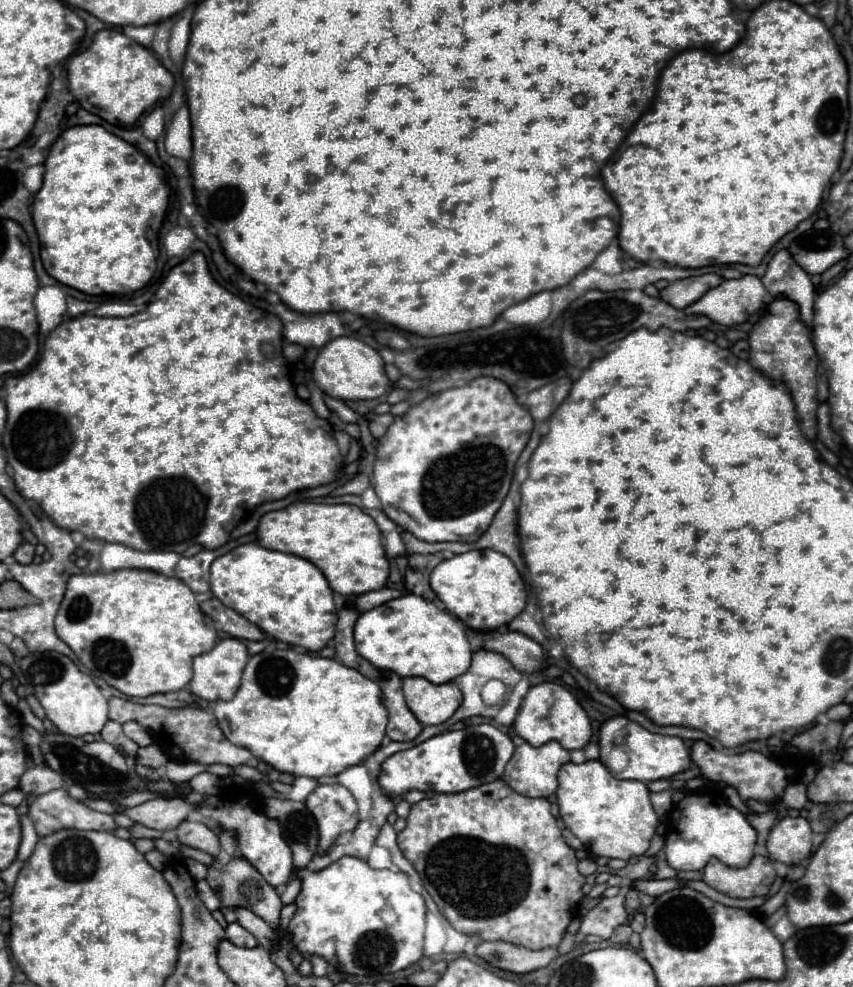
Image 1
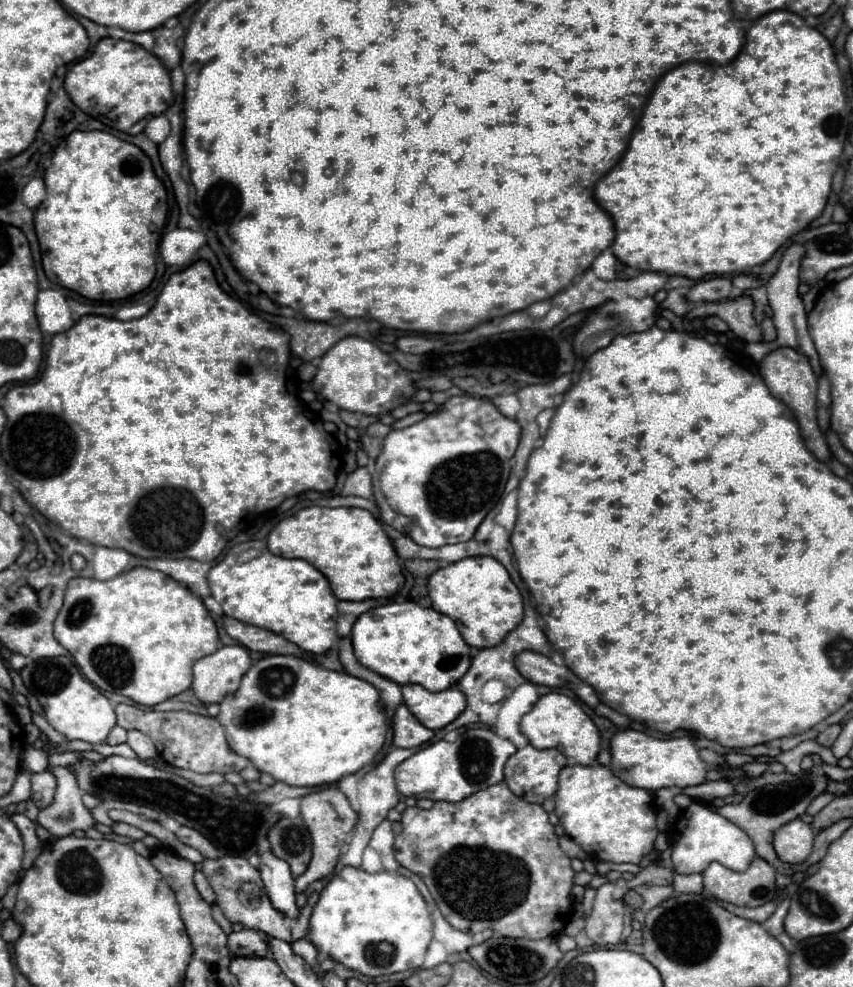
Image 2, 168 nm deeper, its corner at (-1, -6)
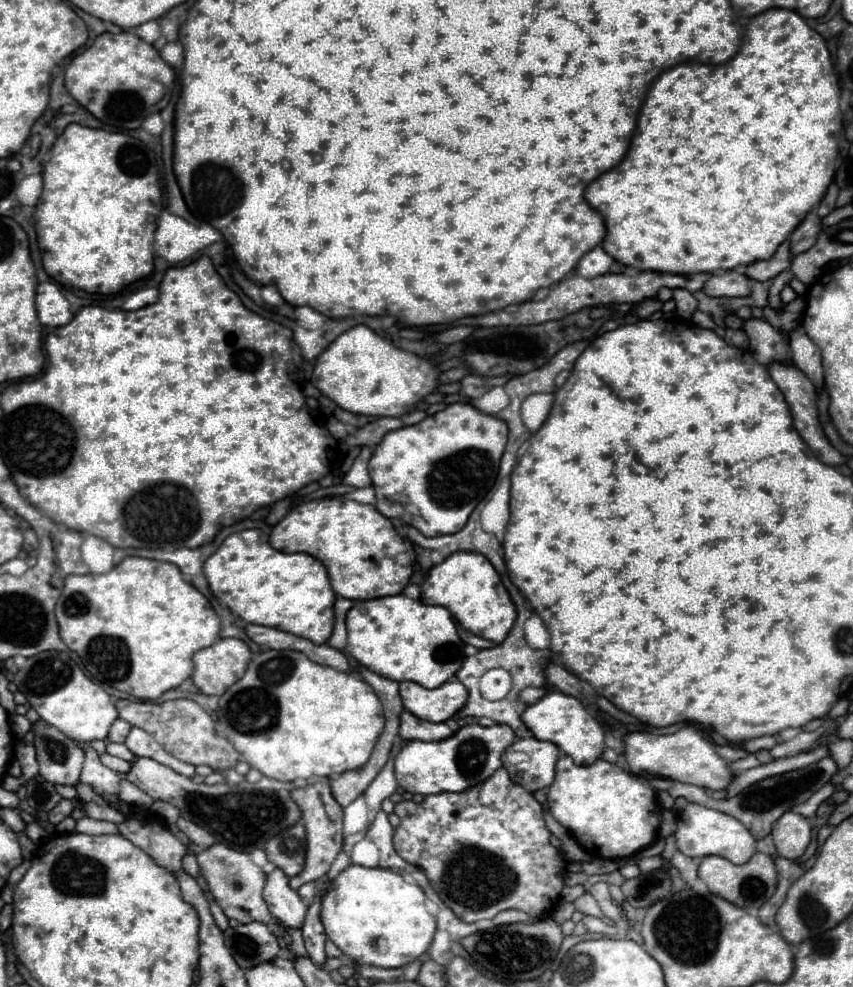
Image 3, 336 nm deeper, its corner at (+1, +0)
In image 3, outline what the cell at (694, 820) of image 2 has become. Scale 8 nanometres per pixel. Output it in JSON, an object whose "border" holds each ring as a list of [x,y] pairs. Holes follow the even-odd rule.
{"border":[[[689,803],[681,811],[675,839],[677,839],[677,849],[687,857],[721,855],[737,865],[747,863],[751,859],[751,855],[755,853],[755,843],[757,843],[755,837],[749,833],[749,829],[741,821],[737,821],[731,815],[725,815],[721,811],[697,805],[697,803]]]}

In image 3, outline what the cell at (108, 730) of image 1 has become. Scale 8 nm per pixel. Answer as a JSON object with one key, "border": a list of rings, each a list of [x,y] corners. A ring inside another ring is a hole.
{"border":[[[117,719],[117,721],[111,725],[111,729],[109,729],[109,737],[107,737],[107,741],[123,743],[123,741],[125,741],[125,737],[127,737],[127,733],[129,733],[129,729],[131,729],[131,725],[129,725],[127,721]]]}

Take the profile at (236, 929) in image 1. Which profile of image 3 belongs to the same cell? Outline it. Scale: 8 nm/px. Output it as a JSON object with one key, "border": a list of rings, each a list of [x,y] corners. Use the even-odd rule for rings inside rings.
{"border":[[[247,923],[225,931],[225,945],[241,969],[271,961],[279,953],[279,941],[263,923]]]}

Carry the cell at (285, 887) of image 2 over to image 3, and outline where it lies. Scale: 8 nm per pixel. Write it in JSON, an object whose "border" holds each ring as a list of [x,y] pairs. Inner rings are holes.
{"border":[[[275,869],[267,875],[263,899],[269,905],[273,917],[287,929],[301,929],[307,913],[307,903],[299,897],[297,891],[289,887],[289,879],[281,869]]]}

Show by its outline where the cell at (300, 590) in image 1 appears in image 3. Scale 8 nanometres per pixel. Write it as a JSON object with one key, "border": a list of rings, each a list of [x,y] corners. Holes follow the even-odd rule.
{"border":[[[245,529],[239,533],[229,535],[221,547],[205,561],[203,573],[209,581],[209,587],[215,595],[215,599],[223,605],[227,605],[235,615],[239,615],[247,623],[255,625],[267,625],[277,627],[281,631],[289,631],[297,637],[309,639],[313,643],[327,643],[333,631],[333,603],[335,593],[329,585],[329,575],[325,565],[307,555],[307,553],[283,553],[269,545],[267,537],[257,529]]]}

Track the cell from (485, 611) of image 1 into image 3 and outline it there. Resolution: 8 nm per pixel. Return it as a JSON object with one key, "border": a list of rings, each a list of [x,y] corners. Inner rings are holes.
{"border":[[[471,551],[453,553],[431,569],[425,583],[421,585],[421,601],[449,609],[459,629],[463,631],[463,643],[469,643],[477,649],[489,649],[503,643],[517,617],[515,605],[501,585],[501,579],[493,565],[483,555]]]}

